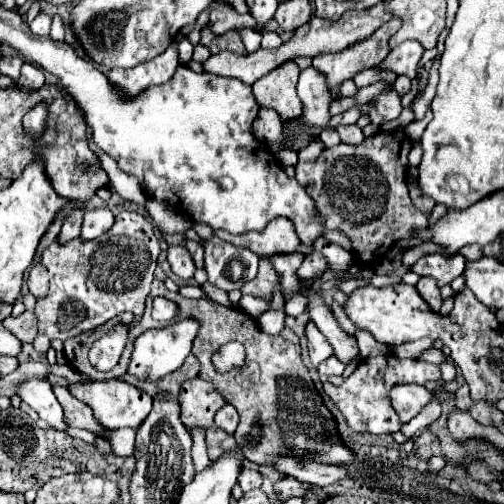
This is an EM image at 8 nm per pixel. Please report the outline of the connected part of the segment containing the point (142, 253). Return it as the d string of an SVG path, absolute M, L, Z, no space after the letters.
M134 210L120 212L114 226L94 240L74 238L60 244L56 238L40 254L40 262L50 274L50 290L44 298L36 300L38 334L46 334L50 340L68 340L74 334L106 324L120 312L132 312L134 316L144 312L158 256L160 242L152 224Z

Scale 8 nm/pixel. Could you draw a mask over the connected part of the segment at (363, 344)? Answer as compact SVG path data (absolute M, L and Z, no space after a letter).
M356 330L356 340L358 340L358 346L360 346L360 356L362 358L368 358L368 356L386 356L390 354L390 348L376 342L368 332L364 330Z

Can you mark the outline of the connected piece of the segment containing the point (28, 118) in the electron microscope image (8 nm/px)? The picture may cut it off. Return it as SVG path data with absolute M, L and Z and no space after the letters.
M38 104L38 106L34 106L34 108L24 116L24 128L26 128L26 132L32 134L32 136L40 136L42 130L44 130L46 116L48 116L48 108L46 108L46 104Z

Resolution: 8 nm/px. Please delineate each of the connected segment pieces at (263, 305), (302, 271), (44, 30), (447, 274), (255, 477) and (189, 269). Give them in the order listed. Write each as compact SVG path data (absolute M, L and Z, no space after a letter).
M246 294L246 296L242 296L240 306L242 306L242 310L244 310L246 314L250 314L252 318L260 318L264 312L270 310L270 300L268 300L268 298L258 298L258 296Z
M312 252L310 256L306 256L304 258L304 262L302 262L302 266L298 268L298 278L300 280L310 280L310 278L314 278L314 276L320 276L322 272L326 272L326 258L320 254L320 252Z
M36 16L28 26L30 26L30 30L32 30L36 36L48 36L48 32L50 32L50 22L52 22L52 20L40 20L40 16Z
M428 254L428 256L422 256L412 266L412 272L416 272L418 276L434 278L436 284L442 288L444 284L450 284L454 278L458 278L464 266L466 266L466 260L460 254L456 254L454 258L446 258L442 254Z
M242 470L238 482L240 482L242 492L250 492L250 490L256 490L262 486L262 476L254 470Z
M170 246L168 250L168 262L170 262L170 268L172 272L182 278L182 280L190 280L194 276L194 262L190 258L190 252L186 252L184 246Z

